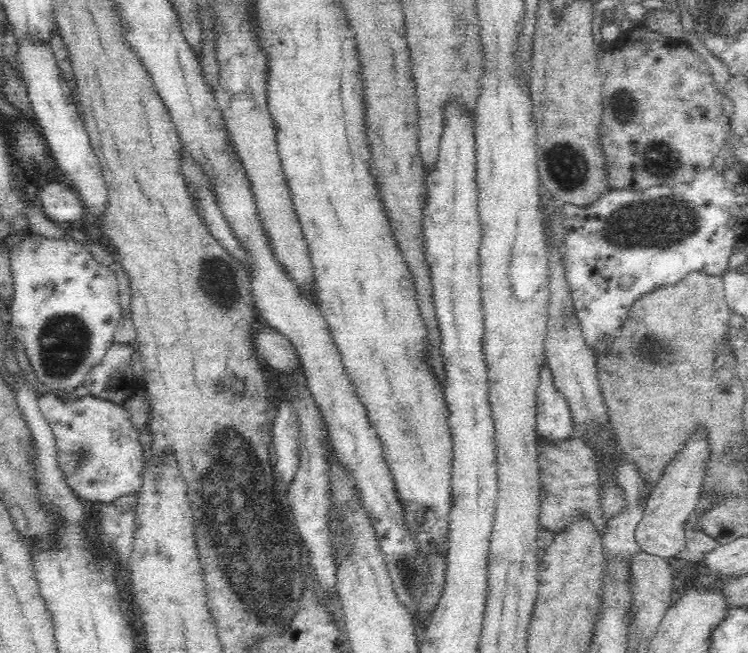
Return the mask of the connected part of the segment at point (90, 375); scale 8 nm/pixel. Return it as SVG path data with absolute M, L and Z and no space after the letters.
M113 342L100 356L100 360L96 364L92 364L90 370L82 376L80 384L85 386L94 397L121 405L129 394L132 394L132 386L138 382L135 372L130 366L130 357L133 351L133 347L128 343Z

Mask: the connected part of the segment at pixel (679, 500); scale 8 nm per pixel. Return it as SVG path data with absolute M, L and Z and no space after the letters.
M697 438L690 440L676 460L666 468L660 481L652 488L645 500L642 517L636 524L633 536L634 544L638 545L642 554L652 558L675 558L684 550L685 533L682 522L695 510L699 502L699 483L702 480L702 470L705 470L706 443Z

